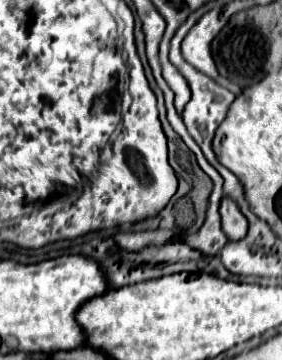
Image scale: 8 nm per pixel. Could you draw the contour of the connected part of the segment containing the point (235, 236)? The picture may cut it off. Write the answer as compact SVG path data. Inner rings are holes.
M225 196L221 200L221 220L223 220L223 232L229 240L241 240L247 234L247 218L239 210L239 204Z

